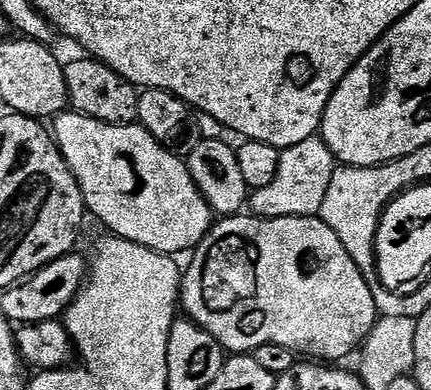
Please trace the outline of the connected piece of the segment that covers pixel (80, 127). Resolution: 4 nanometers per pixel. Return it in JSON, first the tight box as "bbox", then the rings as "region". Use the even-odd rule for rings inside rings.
{"bbox":[52,110,216,254],"region":[[[67,110],[53,117],[52,135],[80,186],[89,215],[95,216],[113,235],[136,242],[153,252],[179,254],[197,248],[210,233],[216,216],[200,194],[189,163],[183,157],[164,150],[164,146],[160,146],[160,142],[156,142],[156,138],[152,138],[152,134],[148,134],[141,124],[109,124]]]}

